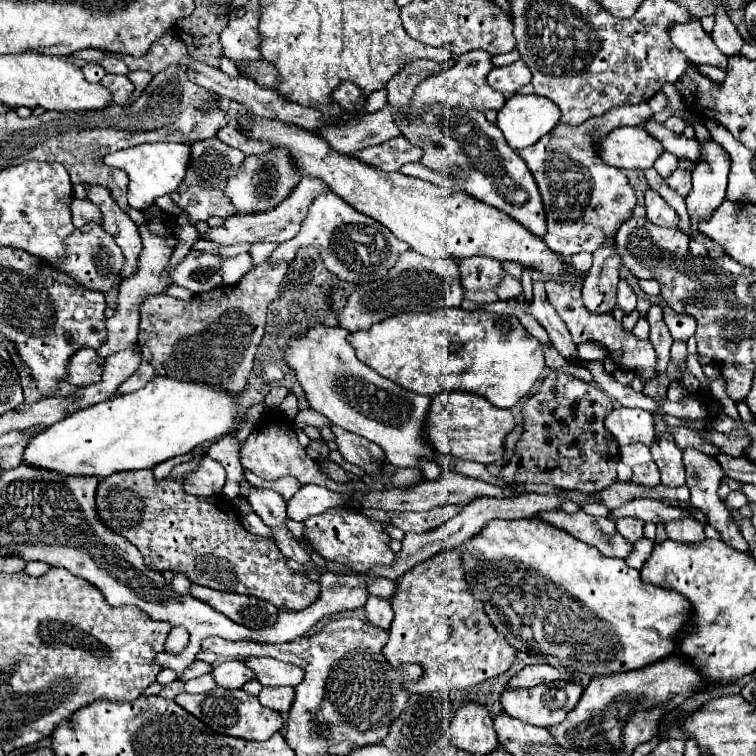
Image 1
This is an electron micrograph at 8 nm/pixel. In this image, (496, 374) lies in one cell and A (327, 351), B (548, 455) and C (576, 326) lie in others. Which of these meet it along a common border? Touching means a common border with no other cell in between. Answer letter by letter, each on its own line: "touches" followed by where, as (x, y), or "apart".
A: touches (379, 373)
B: touches (541, 378)
C: apart

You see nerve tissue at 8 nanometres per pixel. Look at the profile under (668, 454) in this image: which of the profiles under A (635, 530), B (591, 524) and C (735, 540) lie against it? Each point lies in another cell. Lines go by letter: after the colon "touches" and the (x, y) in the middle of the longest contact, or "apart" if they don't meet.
A: apart
B: apart
C: touches (684, 467)

